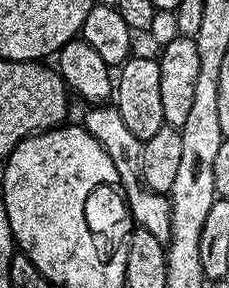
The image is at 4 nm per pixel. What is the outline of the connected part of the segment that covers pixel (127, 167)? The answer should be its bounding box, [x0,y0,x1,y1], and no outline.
[82,106,172,241]

